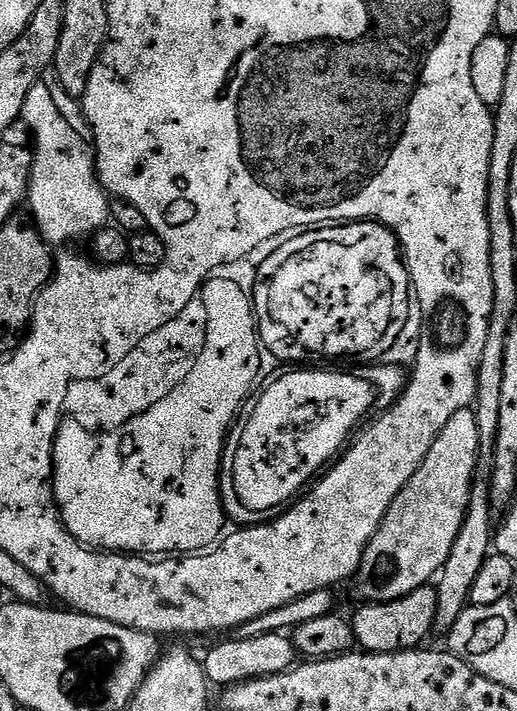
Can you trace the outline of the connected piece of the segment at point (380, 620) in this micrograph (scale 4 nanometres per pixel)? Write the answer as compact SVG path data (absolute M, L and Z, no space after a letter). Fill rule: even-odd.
M425 586L385 604L364 604L350 616L356 643L365 652L410 652L421 647L428 635L433 635L438 614L438 594L435 587Z

